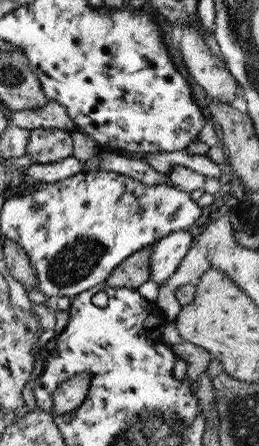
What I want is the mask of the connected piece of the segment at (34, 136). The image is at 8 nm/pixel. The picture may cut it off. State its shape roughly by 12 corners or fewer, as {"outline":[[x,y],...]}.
{"outline":[[33,128],[25,155],[33,164],[70,157],[70,131]]}

